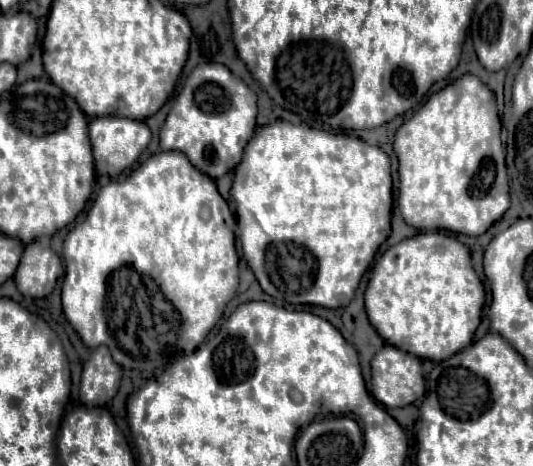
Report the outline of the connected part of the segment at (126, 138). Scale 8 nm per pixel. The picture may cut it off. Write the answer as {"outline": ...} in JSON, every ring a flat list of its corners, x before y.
{"outline":[[103,116,95,118,89,124,89,138,93,146,93,158,95,158,95,168,103,176,115,176,129,168,141,154,143,148,151,142,151,130,147,128,145,122,129,120,129,118,119,118,119,116]]}

